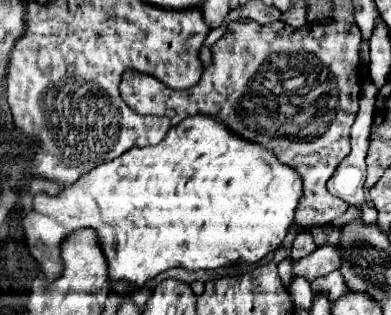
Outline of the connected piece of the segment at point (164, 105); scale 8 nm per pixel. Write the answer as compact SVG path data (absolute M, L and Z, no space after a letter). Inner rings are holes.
M254 20L230 22L228 32L216 44L212 44L212 64L204 70L202 80L196 86L188 90L172 90L164 86L156 76L126 70L120 80L120 96L140 116L160 114L168 116L172 124L178 124L180 120L194 114L212 114L218 120L224 120L234 132L240 132L240 136L272 148L272 152L276 152L276 156L280 156L284 164L294 166L304 180L304 196L300 198L300 204L296 208L294 224L302 228L324 226L342 216L349 207L344 200L326 190L326 182L350 152L350 128L358 114L362 92L360 68L354 68L354 62L340 62L340 48L352 50L352 46L352 36L348 36L342 28L326 26L326 22L308 22L300 28L292 28L280 20L268 26L262 26ZM292 56L296 56L298 62L292 62Z

